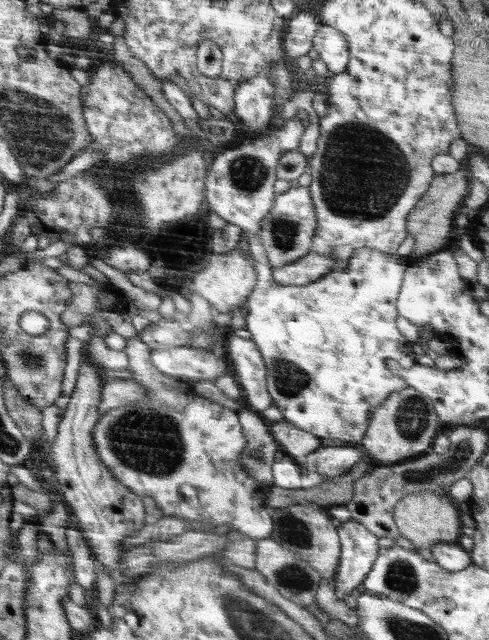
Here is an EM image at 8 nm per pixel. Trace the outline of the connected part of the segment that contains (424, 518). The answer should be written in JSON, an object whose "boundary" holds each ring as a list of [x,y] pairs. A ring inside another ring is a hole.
{"boundary":[[[417,492],[407,494],[401,498],[394,508],[394,522],[397,529],[400,530],[400,536],[407,538],[414,546],[419,546],[423,550],[431,550],[435,544],[439,542],[453,542],[459,536],[459,514],[455,510],[455,506],[451,504],[451,498],[447,496],[439,496],[435,492]]]}

